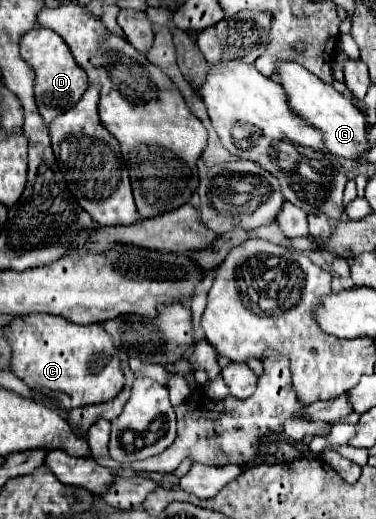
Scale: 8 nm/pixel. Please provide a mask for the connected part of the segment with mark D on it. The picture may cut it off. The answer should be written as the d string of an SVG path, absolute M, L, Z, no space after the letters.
M35 27L29 33L25 33L21 39L21 55L35 71L35 101L45 123L51 123L55 117L75 107L85 89L89 87L85 69L77 65L67 43L51 29Z

